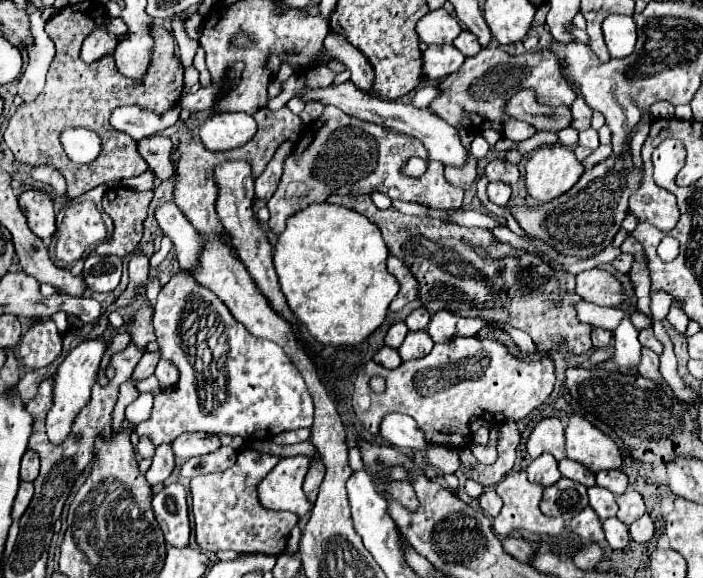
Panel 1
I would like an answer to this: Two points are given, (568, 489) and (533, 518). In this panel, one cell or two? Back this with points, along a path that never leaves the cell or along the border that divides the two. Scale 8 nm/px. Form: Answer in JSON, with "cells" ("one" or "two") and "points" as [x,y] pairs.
{"cells":"two","points":[[545,489],[542,496],[542,501],[540,502],[540,510],[546,516],[562,517],[567,525]]}

